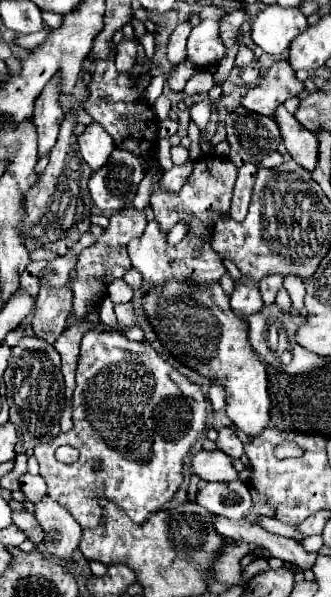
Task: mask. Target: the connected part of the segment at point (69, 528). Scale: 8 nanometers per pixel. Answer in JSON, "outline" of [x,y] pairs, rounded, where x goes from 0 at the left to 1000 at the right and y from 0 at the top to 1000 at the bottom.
{"outline":[[[151,831],[103,841],[103,851],[109,871],[133,888],[139,921],[181,938],[218,935],[218,925],[236,918],[248,894],[248,881],[230,874],[230,868]]]}

